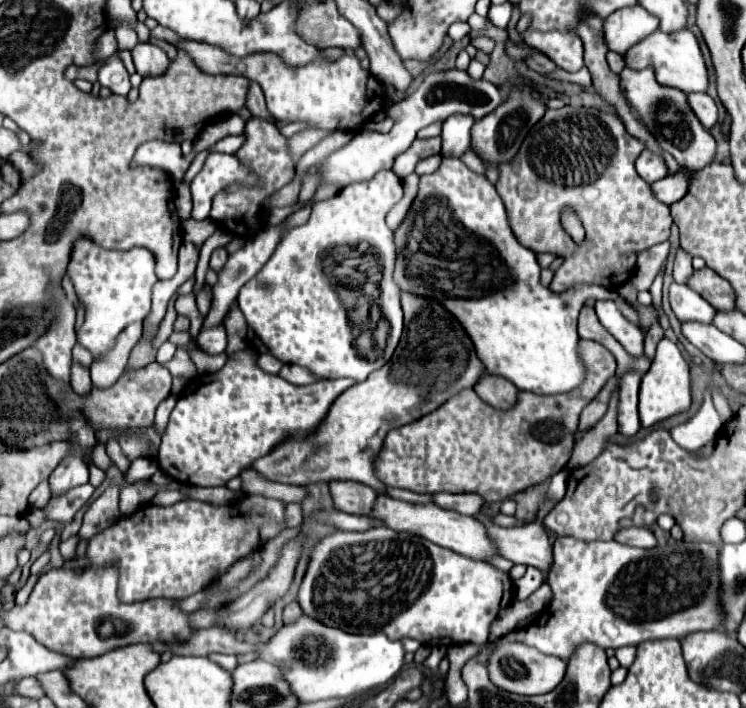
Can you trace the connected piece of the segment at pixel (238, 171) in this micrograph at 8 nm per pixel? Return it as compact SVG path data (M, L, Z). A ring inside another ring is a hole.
M226 153L208 155L202 171L190 183L192 199L194 199L192 219L198 219L198 221L206 219L212 199L220 191L228 189L230 185L260 187L260 183L262 183L260 177L250 167L240 163L234 155L226 155Z

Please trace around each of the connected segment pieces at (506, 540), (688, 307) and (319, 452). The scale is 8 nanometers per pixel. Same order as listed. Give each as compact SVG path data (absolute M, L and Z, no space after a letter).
M478 513L476 519L482 519L488 525L488 535L498 543L500 555L514 563L534 565L542 571L552 569L552 543L540 519L526 523L522 527L498 527L484 513Z
M672 283L670 305L682 323L686 323L686 321L698 321L698 323L706 323L706 325L714 323L716 309L706 299L702 299L696 291L688 289L686 285Z
M402 291L402 309L404 331L392 359L382 369L370 373L366 381L346 389L330 407L328 419L324 419L322 427L318 427L310 439L292 437L270 455L258 459L252 467L264 479L290 485L344 479L370 485L378 495L386 495L386 485L374 471L374 459L378 457L388 431L420 419L424 411L434 411L464 387L474 387L478 383L484 365L472 355L476 353L474 343L450 311L434 299L412 295L408 291Z

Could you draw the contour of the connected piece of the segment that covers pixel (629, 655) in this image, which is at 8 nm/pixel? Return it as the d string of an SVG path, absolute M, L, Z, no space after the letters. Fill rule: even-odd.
M620 647L616 649L616 659L620 661L622 667L630 667L636 657L636 647Z

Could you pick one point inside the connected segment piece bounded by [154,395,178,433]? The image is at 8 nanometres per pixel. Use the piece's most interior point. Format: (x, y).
(163, 412)

